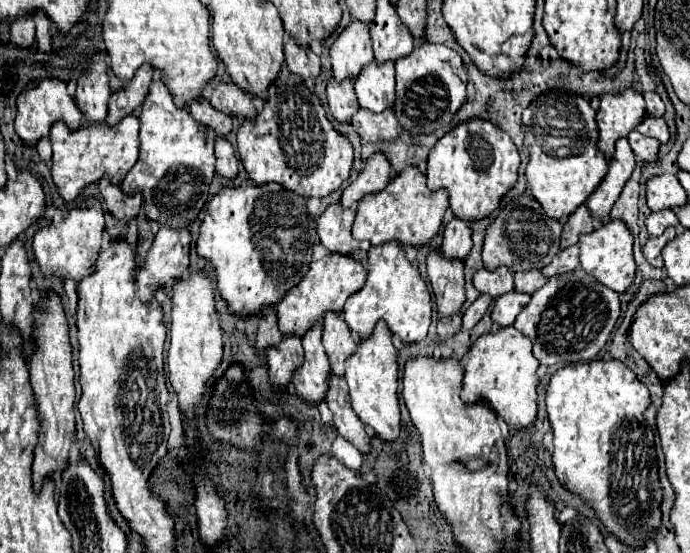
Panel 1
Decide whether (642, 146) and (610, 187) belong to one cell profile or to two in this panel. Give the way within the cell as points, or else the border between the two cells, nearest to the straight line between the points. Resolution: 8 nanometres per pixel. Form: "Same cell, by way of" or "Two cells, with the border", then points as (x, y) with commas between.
Two cells, with the border (627, 138), (627, 141), (629, 142), (629, 145), (631, 146), (633, 153), (635, 154), (637, 165)

